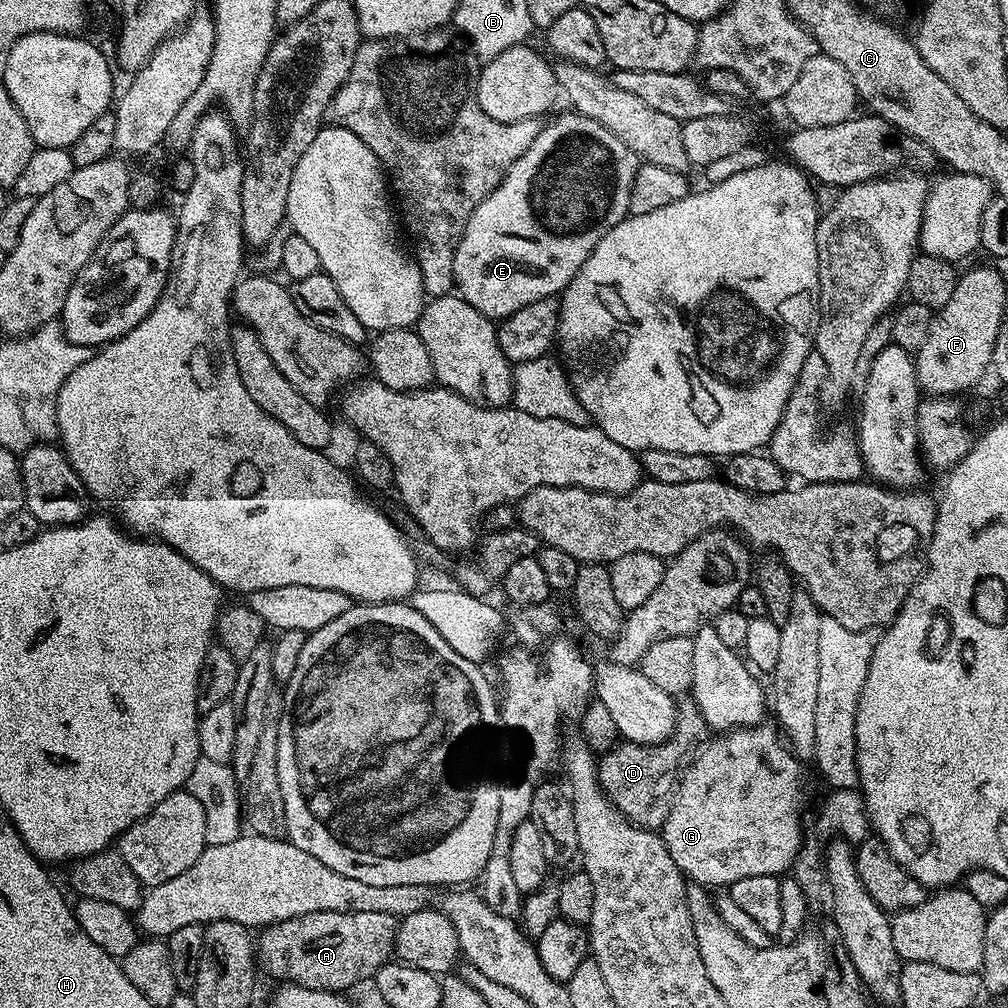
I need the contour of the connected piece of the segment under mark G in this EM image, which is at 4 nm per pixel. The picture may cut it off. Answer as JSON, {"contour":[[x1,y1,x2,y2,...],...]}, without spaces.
{"contour":[[768,723,733,728,717,735,717,740,710,741,679,777,662,835,678,870,695,884,731,886,738,878,754,878,758,874,783,877,795,862,806,835,805,829,800,829,802,764,782,739,777,725]]}

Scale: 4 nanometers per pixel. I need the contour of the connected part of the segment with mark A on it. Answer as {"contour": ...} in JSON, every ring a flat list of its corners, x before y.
{"contour":[[315,912,314,914,302,914,298,918,290,918,283,920,277,924,269,924,267,928,259,933,258,943,254,948,254,955,258,961,258,968,261,973,264,972,268,976,273,976,274,979,280,980,276,982,287,982,290,984,297,984,303,988,310,990,322,990,323,992,338,992,341,994,347,993,347,988,352,988,355,984,360,984,363,980,371,981,375,977,376,971,382,965,389,963,390,957,393,955,396,947,396,929,398,927,397,917,390,914,358,914,351,912,350,914,338,914,337,912]]}

